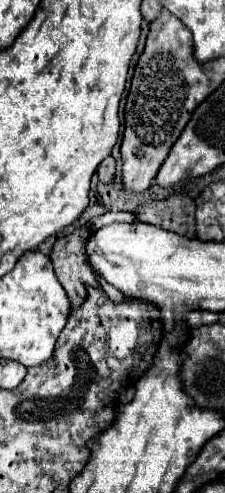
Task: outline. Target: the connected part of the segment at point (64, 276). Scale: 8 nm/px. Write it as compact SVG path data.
M81 227L75 233L59 239L51 253L55 275L67 291L71 307L81 307L81 303L87 299L87 287L99 287L95 273L85 263L85 241L89 235L89 229Z

